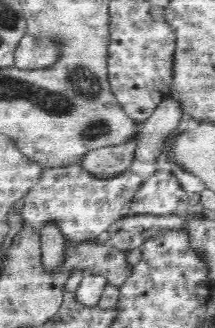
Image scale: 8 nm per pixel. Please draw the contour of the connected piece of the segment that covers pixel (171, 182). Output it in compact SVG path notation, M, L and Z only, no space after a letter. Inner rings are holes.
M155 170L142 181L130 208L136 215L190 212L188 194L172 172Z

